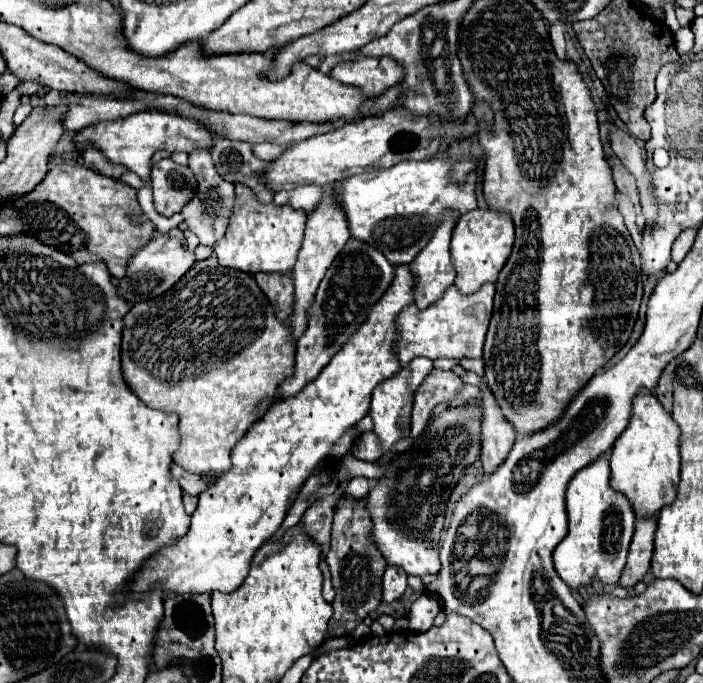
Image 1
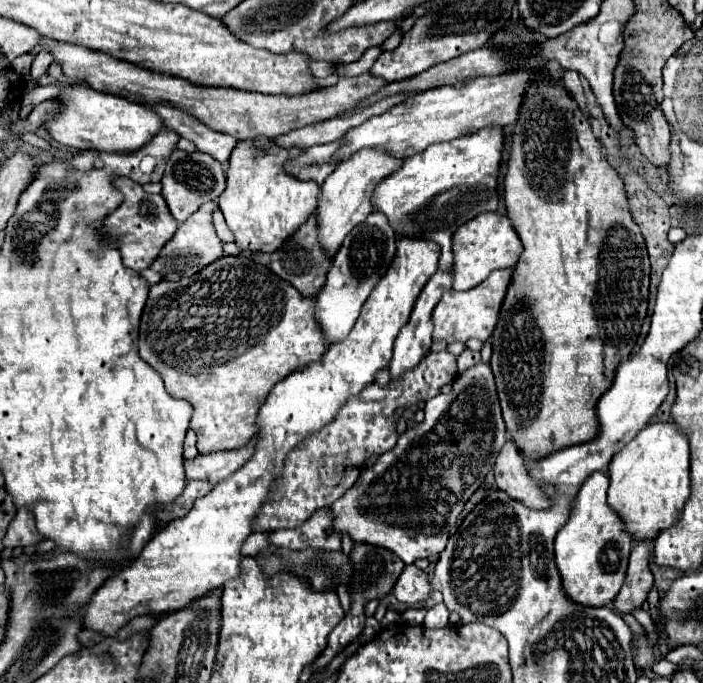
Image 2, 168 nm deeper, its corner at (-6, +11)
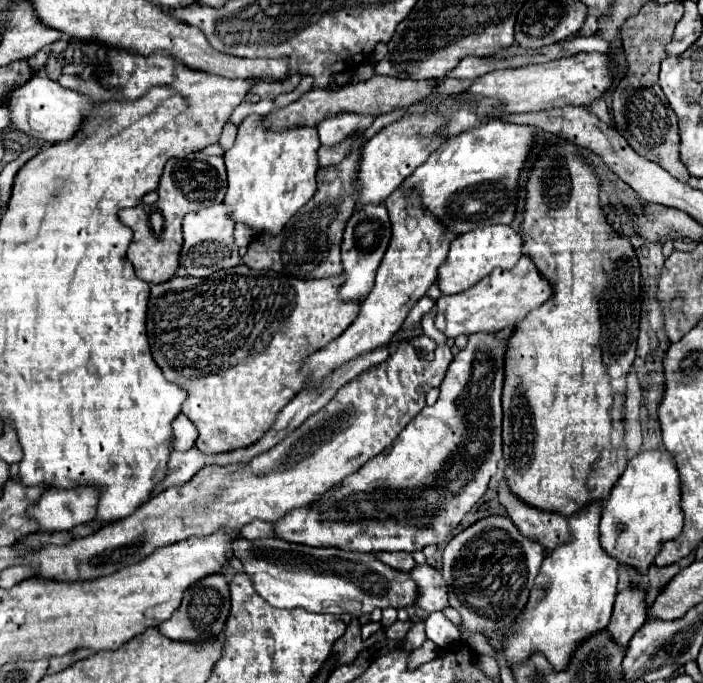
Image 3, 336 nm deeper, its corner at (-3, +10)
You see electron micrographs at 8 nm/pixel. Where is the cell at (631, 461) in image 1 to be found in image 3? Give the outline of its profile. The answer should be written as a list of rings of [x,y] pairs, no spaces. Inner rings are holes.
[[[666,450],[640,452],[628,460],[628,466],[612,488],[610,498],[602,504],[600,546],[620,564],[646,574],[644,570],[654,564],[654,556],[662,544],[682,532],[682,518],[680,480],[672,456]]]

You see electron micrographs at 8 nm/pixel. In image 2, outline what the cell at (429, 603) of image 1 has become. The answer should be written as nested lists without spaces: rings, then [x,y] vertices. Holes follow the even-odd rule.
[[[437,603],[431,609],[427,609],[423,627],[429,627],[429,629],[433,629],[433,627],[445,627],[447,623],[449,623],[449,609],[445,609],[443,603]]]

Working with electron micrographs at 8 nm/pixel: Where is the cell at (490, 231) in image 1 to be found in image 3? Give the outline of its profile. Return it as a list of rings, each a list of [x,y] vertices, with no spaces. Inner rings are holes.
[[[484,226],[466,234],[460,234],[452,244],[450,244],[450,254],[446,262],[438,270],[436,284],[442,294],[458,294],[464,292],[466,288],[474,286],[480,282],[484,276],[488,276],[494,268],[514,268],[516,262],[522,256],[522,236],[514,232],[510,226]]]

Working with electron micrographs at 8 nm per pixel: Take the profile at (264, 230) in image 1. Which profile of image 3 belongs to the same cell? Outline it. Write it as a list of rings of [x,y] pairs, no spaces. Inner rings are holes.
[[[250,114],[238,126],[236,142],[224,154],[228,170],[228,192],[224,202],[232,206],[234,222],[278,234],[282,226],[294,216],[316,192],[320,138],[314,126],[294,126],[284,132],[262,126],[260,116]]]

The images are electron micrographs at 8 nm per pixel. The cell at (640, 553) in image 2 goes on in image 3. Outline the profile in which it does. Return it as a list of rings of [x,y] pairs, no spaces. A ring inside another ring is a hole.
[[[628,586],[622,594],[616,596],[608,634],[618,646],[626,648],[630,638],[644,626],[644,622],[646,622],[644,592],[634,592],[634,588]]]

